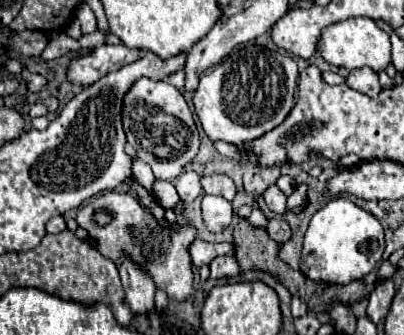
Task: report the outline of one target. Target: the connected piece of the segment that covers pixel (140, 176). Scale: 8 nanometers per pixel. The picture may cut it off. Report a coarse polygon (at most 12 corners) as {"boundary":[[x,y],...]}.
{"boundary":[[133,157],[131,179],[152,195],[153,177],[151,167]]}

